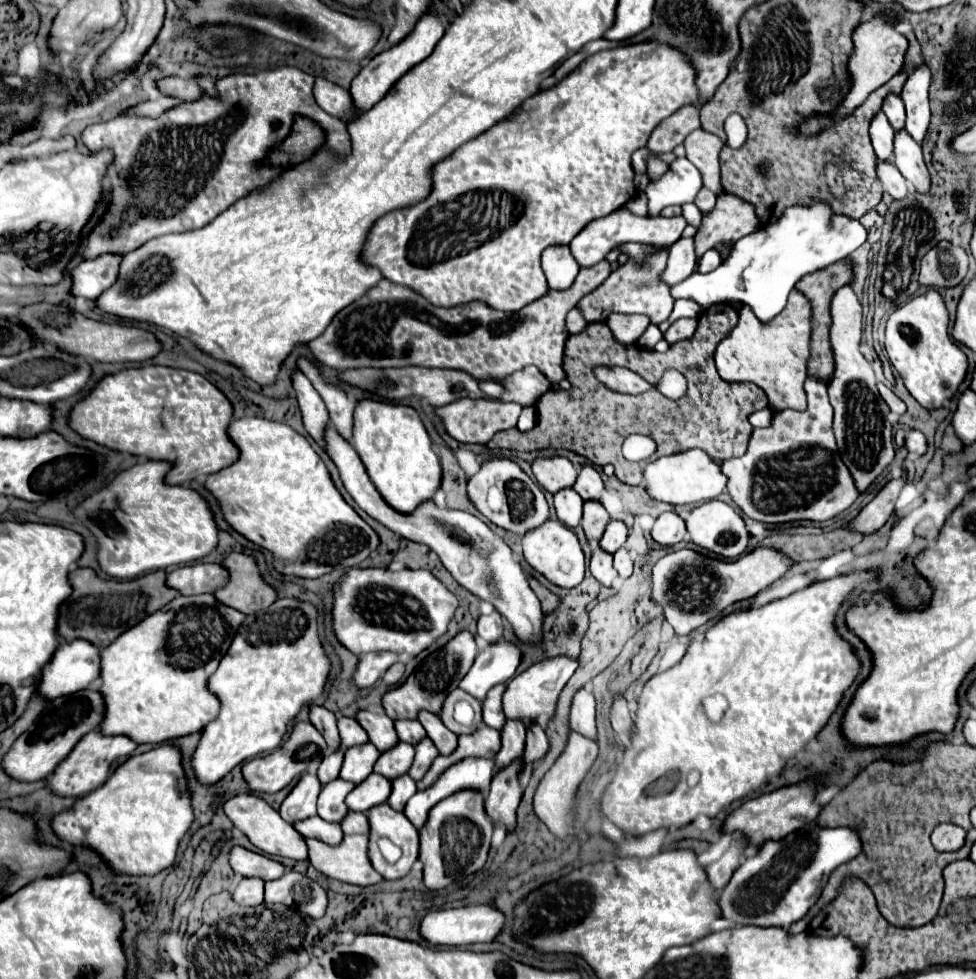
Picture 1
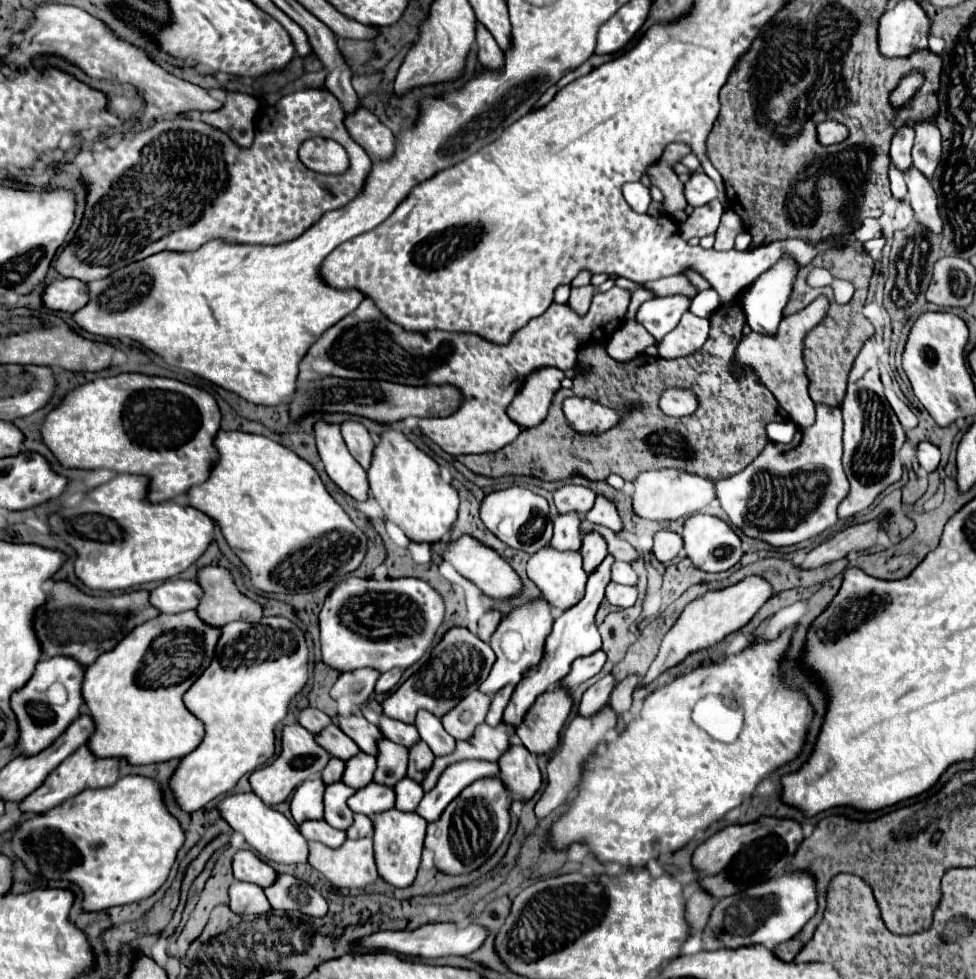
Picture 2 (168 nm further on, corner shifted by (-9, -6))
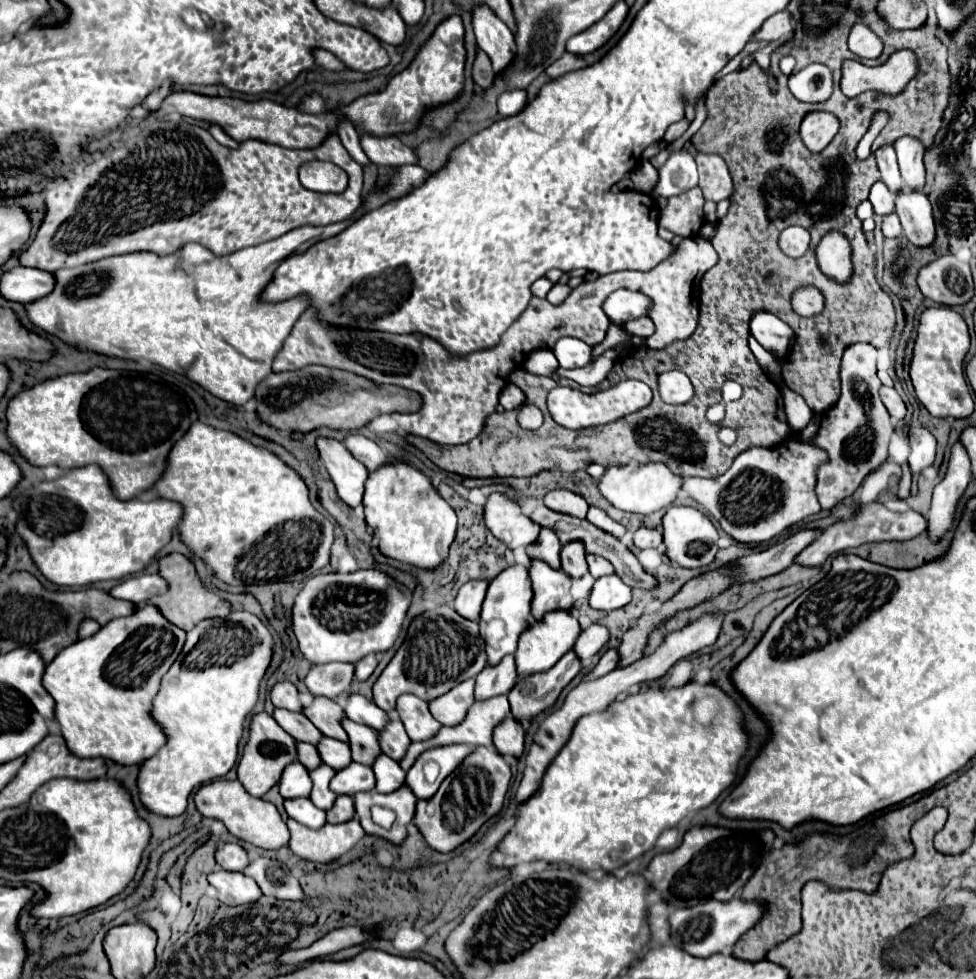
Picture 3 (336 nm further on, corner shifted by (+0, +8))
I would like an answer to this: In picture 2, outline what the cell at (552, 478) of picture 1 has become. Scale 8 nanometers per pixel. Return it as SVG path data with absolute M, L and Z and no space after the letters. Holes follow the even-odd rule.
M563 485L557 491L553 491L553 499L559 513L579 511L581 515L585 515L585 511L593 507L595 495L593 491L589 491L589 487L583 487L583 485Z

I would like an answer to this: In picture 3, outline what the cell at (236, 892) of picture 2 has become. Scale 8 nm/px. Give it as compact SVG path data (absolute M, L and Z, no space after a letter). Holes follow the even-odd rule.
M212 871L208 875L208 883L218 891L218 899L224 905L244 905L244 903L254 903L260 899L260 887L246 875L242 873L232 873L232 871Z

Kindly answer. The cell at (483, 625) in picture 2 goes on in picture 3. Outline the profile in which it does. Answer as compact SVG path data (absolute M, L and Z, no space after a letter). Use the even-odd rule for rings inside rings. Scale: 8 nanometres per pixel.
M468 581L464 587L460 587L454 601L454 609L462 617L478 621L486 589L488 589L488 581Z

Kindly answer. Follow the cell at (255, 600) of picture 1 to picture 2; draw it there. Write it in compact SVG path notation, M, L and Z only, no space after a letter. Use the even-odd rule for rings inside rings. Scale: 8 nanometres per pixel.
M203 567L197 575L205 595L197 607L199 617L209 625L225 625L231 621L257 623L263 617L263 605L239 591L233 575L225 567Z

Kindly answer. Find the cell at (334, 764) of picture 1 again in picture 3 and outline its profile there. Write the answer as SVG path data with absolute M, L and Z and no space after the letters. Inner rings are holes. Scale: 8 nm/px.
M296 743L296 747L298 747L298 761L306 769L316 769L316 765L322 763L314 745L310 745L310 743Z

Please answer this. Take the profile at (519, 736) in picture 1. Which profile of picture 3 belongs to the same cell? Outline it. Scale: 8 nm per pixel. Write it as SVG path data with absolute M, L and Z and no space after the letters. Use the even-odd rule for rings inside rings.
M572 611L548 613L542 621L534 623L520 635L520 643L518 643L518 651L516 651L518 673L538 673L538 671L550 669L566 651L572 649L578 635L580 635L580 625Z

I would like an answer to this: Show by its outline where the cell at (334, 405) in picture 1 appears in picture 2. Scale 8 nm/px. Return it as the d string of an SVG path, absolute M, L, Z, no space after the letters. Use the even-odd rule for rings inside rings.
M347 419L341 423L341 435L349 447L349 453L359 461L359 465L363 469L369 469L371 463L371 449L373 449L373 441L367 433L367 429L363 427L363 423Z

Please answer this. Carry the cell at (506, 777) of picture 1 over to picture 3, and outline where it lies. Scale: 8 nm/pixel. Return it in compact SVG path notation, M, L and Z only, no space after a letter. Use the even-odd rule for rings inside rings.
M508 717L494 729L494 747L502 755L520 757L524 751L524 727L518 719Z

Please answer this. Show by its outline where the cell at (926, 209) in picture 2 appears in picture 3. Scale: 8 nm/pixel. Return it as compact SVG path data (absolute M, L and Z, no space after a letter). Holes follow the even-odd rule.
M900 191L896 195L896 215L900 217L902 231L914 247L930 247L936 239L936 225L932 205L922 191Z

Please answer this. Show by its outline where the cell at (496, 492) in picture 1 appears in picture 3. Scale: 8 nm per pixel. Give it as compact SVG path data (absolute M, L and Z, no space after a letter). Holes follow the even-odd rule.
M500 493L490 495L484 519L492 535L504 541L510 549L530 545L540 533L540 527L534 521L528 521L526 515L522 515L520 505Z

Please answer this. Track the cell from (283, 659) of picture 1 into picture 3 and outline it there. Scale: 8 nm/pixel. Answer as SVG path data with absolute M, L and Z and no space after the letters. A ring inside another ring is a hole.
M246 611L230 613L228 619L204 619L186 633L186 639L188 643L162 677L160 689L152 701L152 719L166 733L166 745L138 767L138 799L148 813L162 817L182 815L194 787L224 777L234 767L242 723L258 701L260 679L264 677L272 655L272 631L256 615Z

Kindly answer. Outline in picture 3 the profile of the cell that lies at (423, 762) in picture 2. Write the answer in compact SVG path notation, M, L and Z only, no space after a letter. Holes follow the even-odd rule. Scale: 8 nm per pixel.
M396 711L390 713L388 725L384 725L384 729L378 731L378 741L380 741L380 749L384 755L392 757L394 761L400 761L404 757L404 751L410 745L410 737L406 735L404 725L400 723Z

